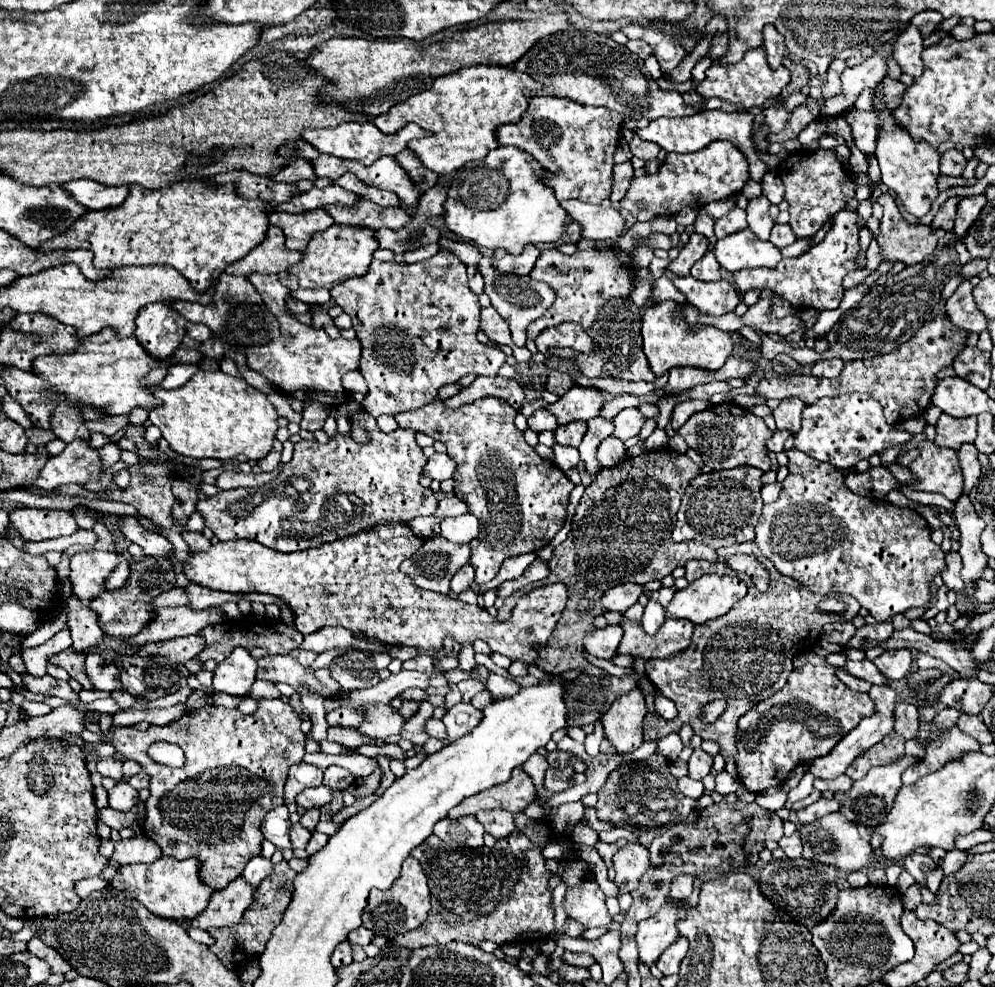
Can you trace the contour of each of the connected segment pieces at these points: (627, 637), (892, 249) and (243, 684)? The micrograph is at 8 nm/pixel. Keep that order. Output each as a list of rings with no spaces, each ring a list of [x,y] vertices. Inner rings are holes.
[[[622,619],[624,637],[618,645],[618,653],[628,653],[632,657],[646,659],[666,659],[670,655],[678,655],[678,651],[686,651],[692,643],[694,623],[686,619],[666,619],[654,637],[646,635],[638,621],[630,623]]]
[[[882,193],[876,199],[884,207],[884,217],[880,221],[878,243],[882,247],[882,259],[892,263],[904,261],[906,265],[914,265],[924,261],[936,247],[938,239],[946,231],[930,231],[930,225],[908,223],[894,199],[888,193]]]
[[[238,647],[214,669],[212,689],[228,695],[246,695],[256,681],[256,659],[248,649]]]

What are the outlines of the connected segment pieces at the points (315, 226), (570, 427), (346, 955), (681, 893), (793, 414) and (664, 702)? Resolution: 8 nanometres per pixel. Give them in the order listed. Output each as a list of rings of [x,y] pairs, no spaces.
[[[314,209],[306,213],[286,213],[286,211],[274,211],[268,215],[272,225],[278,225],[286,235],[286,247],[304,251],[308,241],[314,233],[328,229],[334,219],[330,219],[330,213],[324,209]]]
[[[578,421],[578,423],[566,423],[566,427],[558,427],[556,431],[556,443],[560,445],[570,445],[570,447],[578,447],[584,433],[586,433],[586,423]]]
[[[342,941],[342,943],[334,949],[332,965],[338,969],[338,967],[350,965],[350,963],[352,963],[352,945],[350,945],[350,941]]]
[[[678,875],[670,883],[670,899],[686,899],[692,895],[692,875]]]
[[[790,397],[790,399],[780,401],[780,405],[772,413],[776,419],[776,427],[796,433],[798,427],[802,425],[804,407],[806,407],[806,403],[802,403],[798,397]]]
[[[656,697],[654,699],[654,703],[656,703],[656,711],[664,717],[664,719],[668,719],[668,721],[672,721],[676,715],[678,715],[678,711],[676,711],[676,705],[670,701],[670,699],[666,699],[666,697]]]

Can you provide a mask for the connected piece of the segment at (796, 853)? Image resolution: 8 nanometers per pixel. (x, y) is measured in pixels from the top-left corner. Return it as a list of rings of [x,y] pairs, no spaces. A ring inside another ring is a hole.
[[[798,831],[792,833],[790,837],[782,837],[782,839],[778,841],[778,845],[780,845],[780,849],[786,853],[786,857],[790,857],[790,859],[802,857],[802,839],[800,839]]]

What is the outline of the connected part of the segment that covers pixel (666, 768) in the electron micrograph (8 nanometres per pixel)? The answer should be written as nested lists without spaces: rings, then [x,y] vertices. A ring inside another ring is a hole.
[[[654,753],[644,761],[630,761],[614,769],[598,791],[596,815],[616,827],[632,831],[638,841],[648,847],[656,835],[666,833],[696,809],[696,801],[678,791],[678,779],[670,773],[670,763],[662,753]]]

